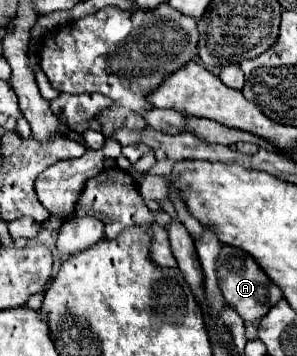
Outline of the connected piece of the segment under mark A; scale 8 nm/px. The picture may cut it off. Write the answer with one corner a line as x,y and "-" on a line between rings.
223,245
219,259
217,259
217,275
219,275
219,285
223,291
225,301
243,317
247,323
257,323
261,317
267,315
267,311
281,299
279,287
275,287
269,277
261,271
261,267
251,259
241,249

